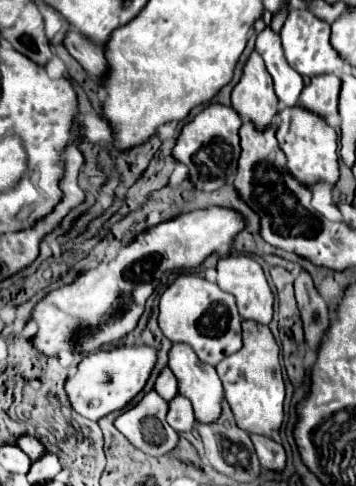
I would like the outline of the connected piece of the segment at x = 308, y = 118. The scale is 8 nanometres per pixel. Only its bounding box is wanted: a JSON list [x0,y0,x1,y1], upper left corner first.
[276,104,338,186]

